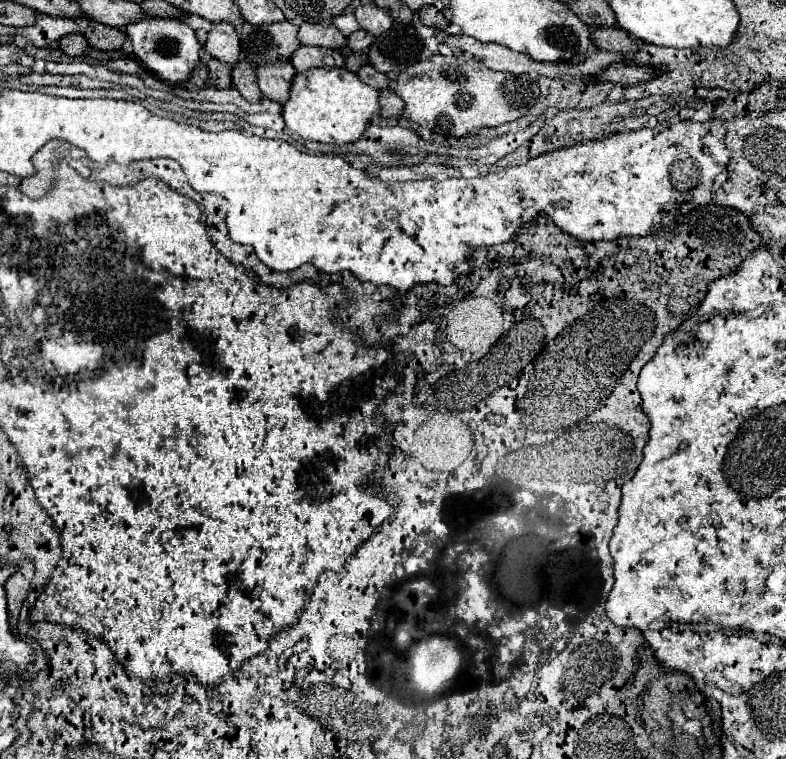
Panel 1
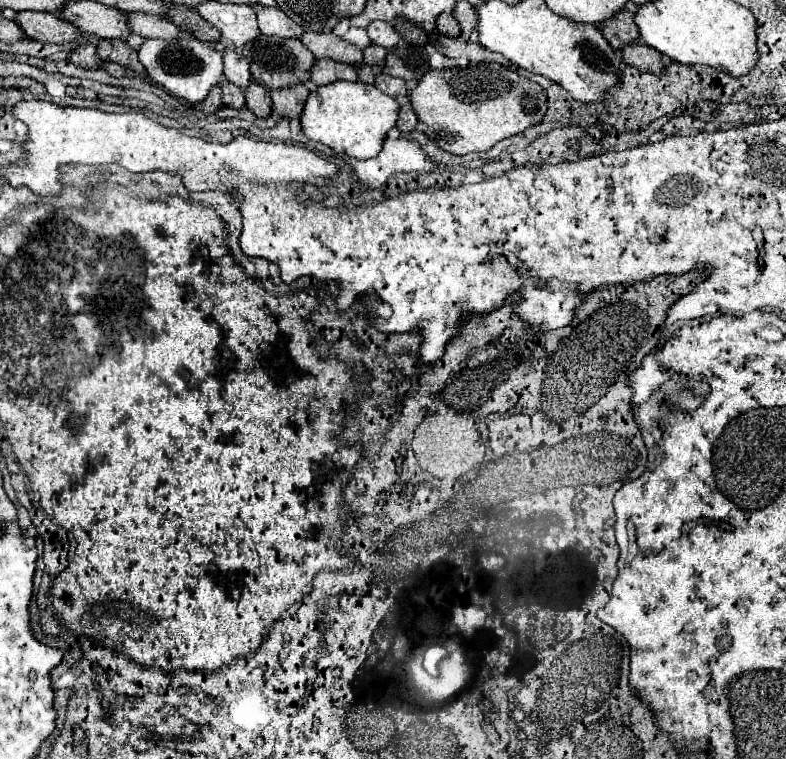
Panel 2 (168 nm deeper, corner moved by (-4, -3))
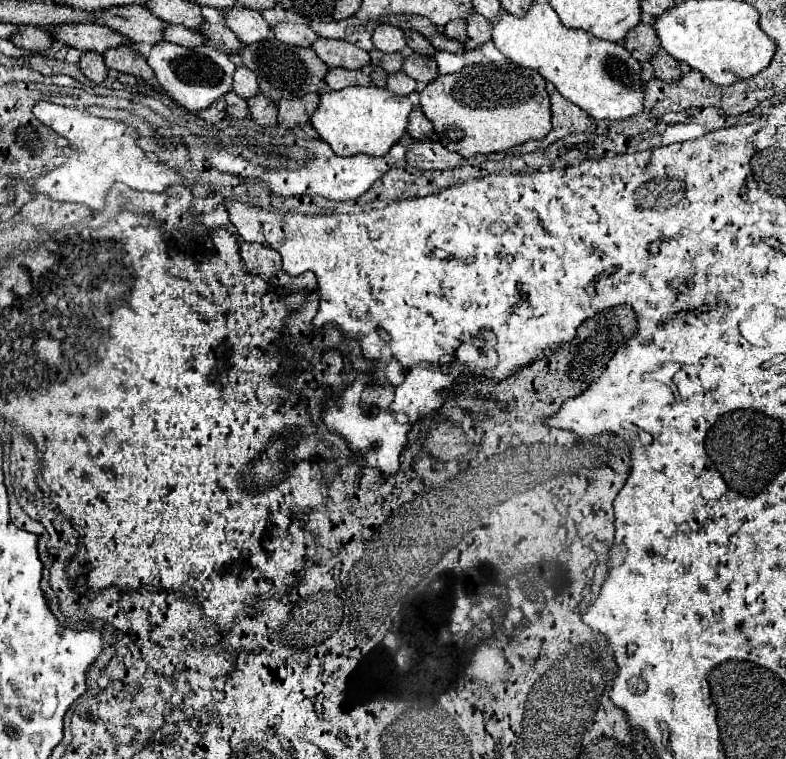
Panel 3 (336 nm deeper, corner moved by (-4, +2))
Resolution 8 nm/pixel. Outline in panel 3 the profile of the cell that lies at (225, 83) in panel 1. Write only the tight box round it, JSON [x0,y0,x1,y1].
[226,91,248,121]

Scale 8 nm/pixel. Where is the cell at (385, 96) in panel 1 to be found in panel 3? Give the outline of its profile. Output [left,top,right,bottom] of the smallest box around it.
[408,109,434,141]

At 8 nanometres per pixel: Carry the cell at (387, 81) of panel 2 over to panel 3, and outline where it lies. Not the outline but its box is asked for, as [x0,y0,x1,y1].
[386,71,416,95]

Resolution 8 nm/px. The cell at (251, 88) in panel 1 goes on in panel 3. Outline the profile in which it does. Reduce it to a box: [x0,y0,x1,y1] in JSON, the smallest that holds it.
[248,95,278,127]

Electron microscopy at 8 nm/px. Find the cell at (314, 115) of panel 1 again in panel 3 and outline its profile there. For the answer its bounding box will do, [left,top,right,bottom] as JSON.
[312,85,412,157]

